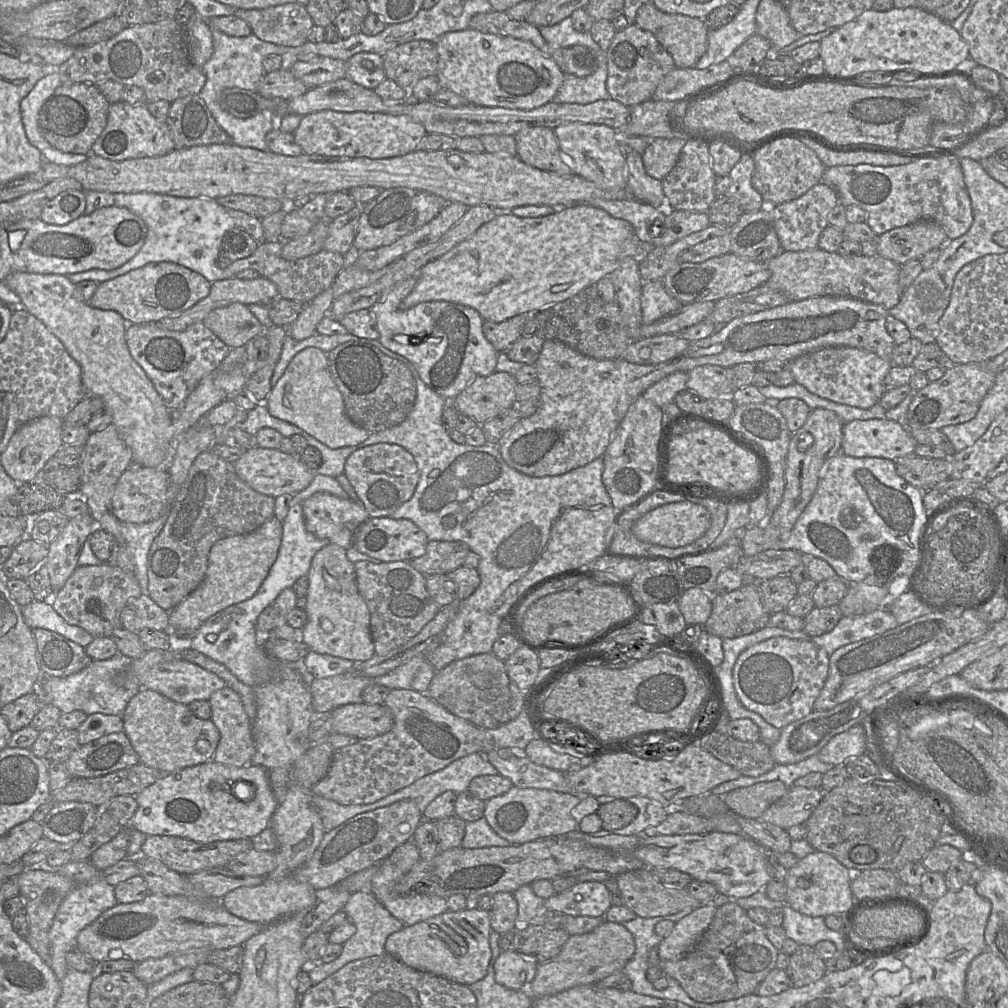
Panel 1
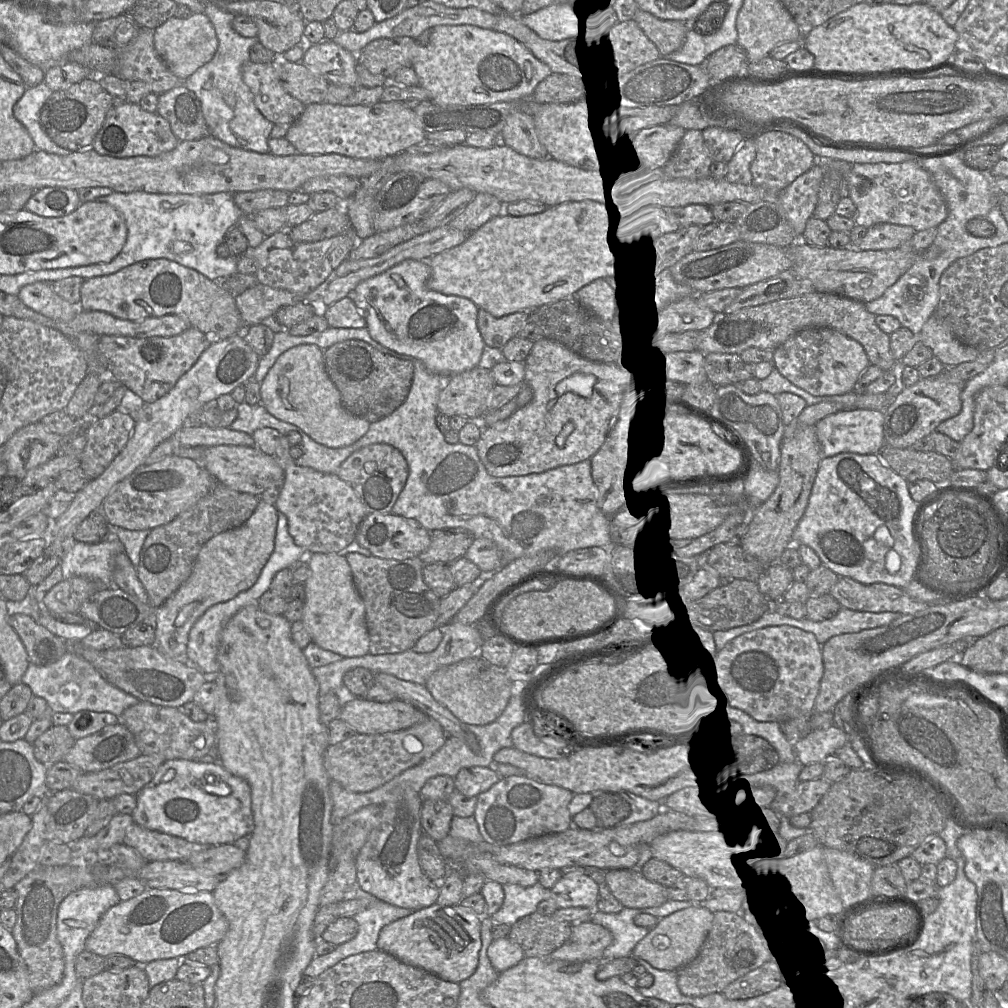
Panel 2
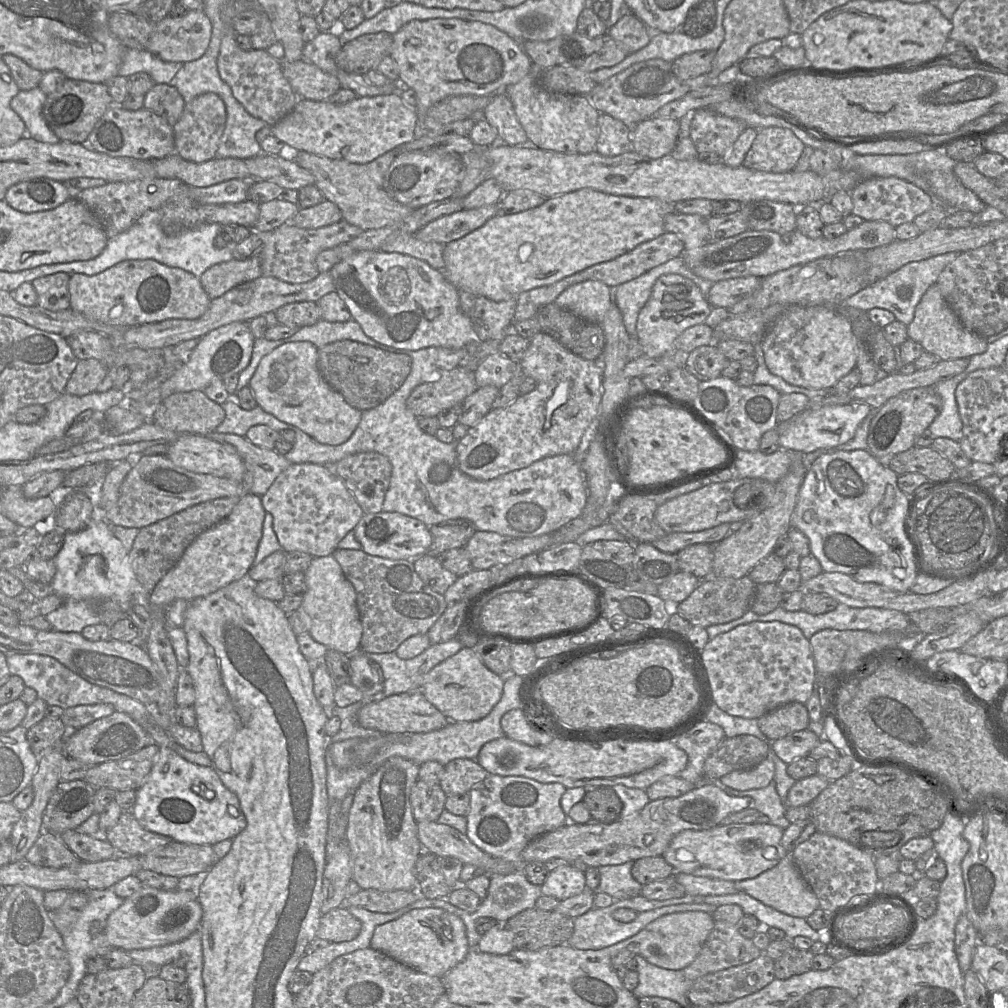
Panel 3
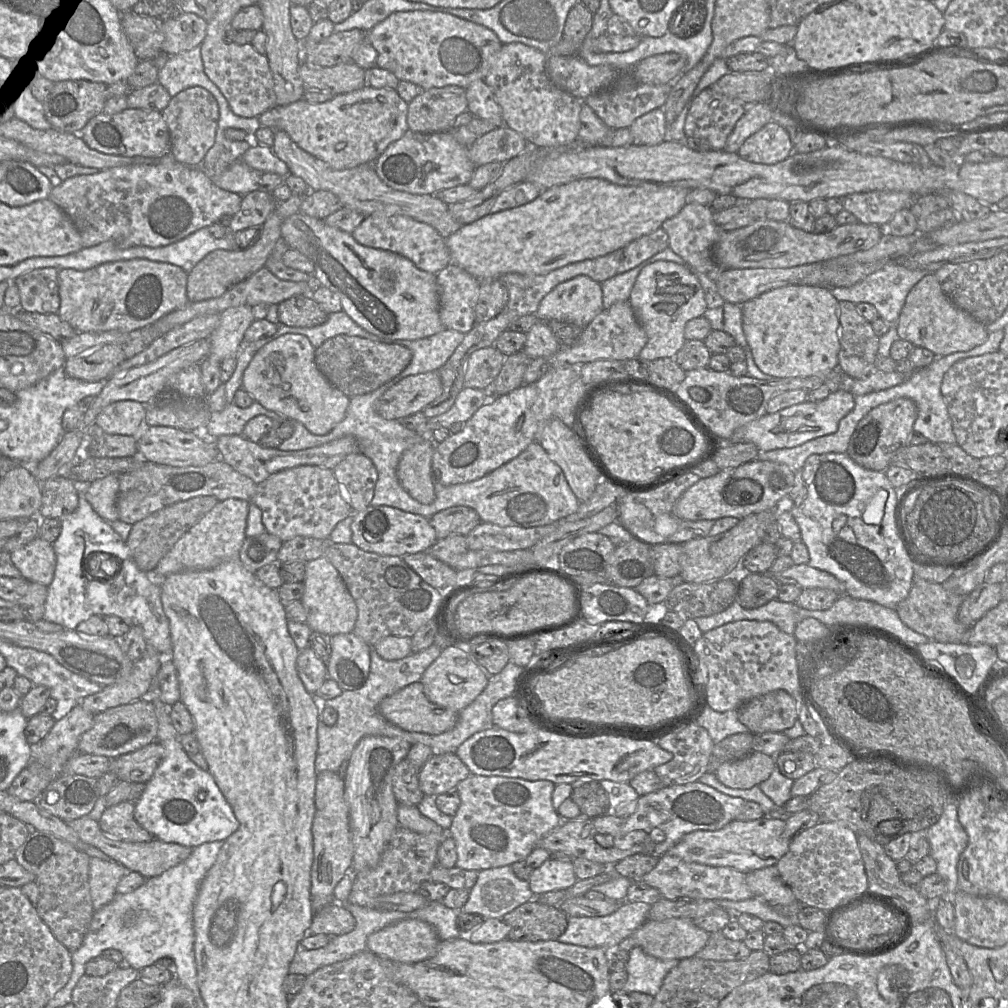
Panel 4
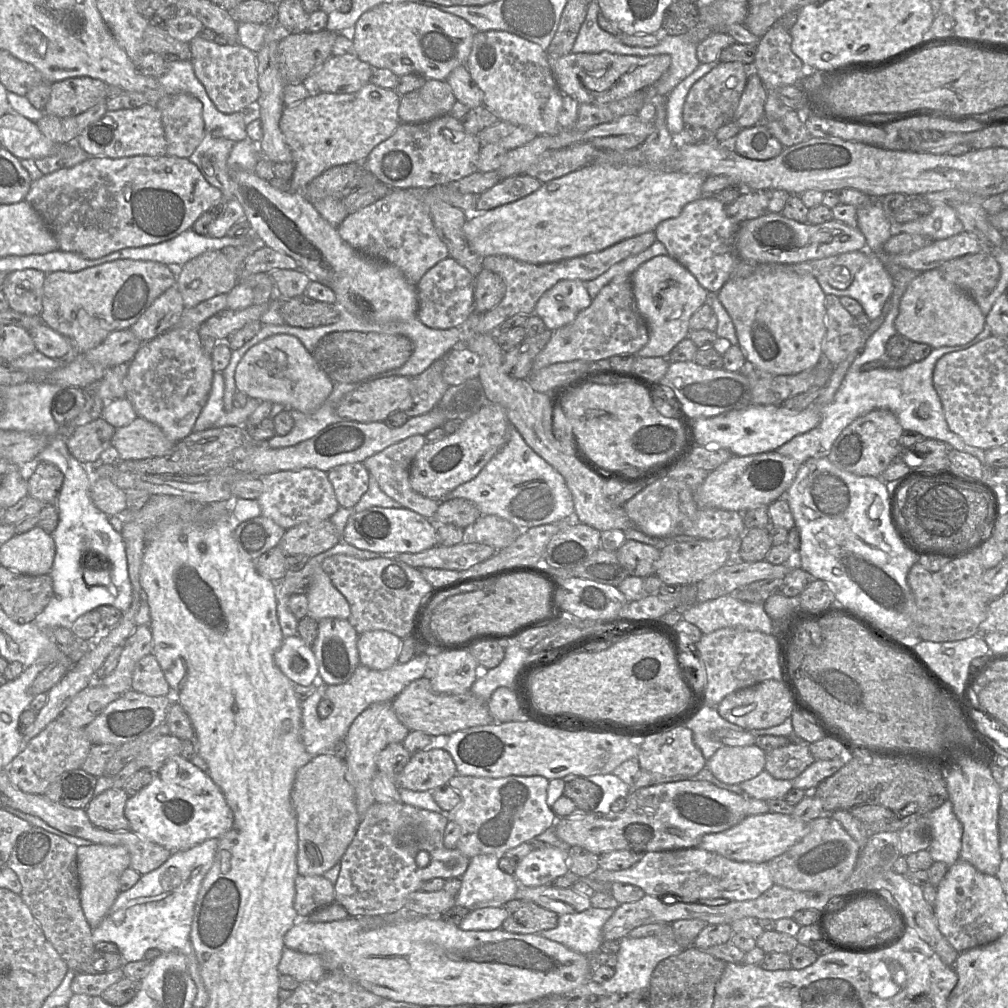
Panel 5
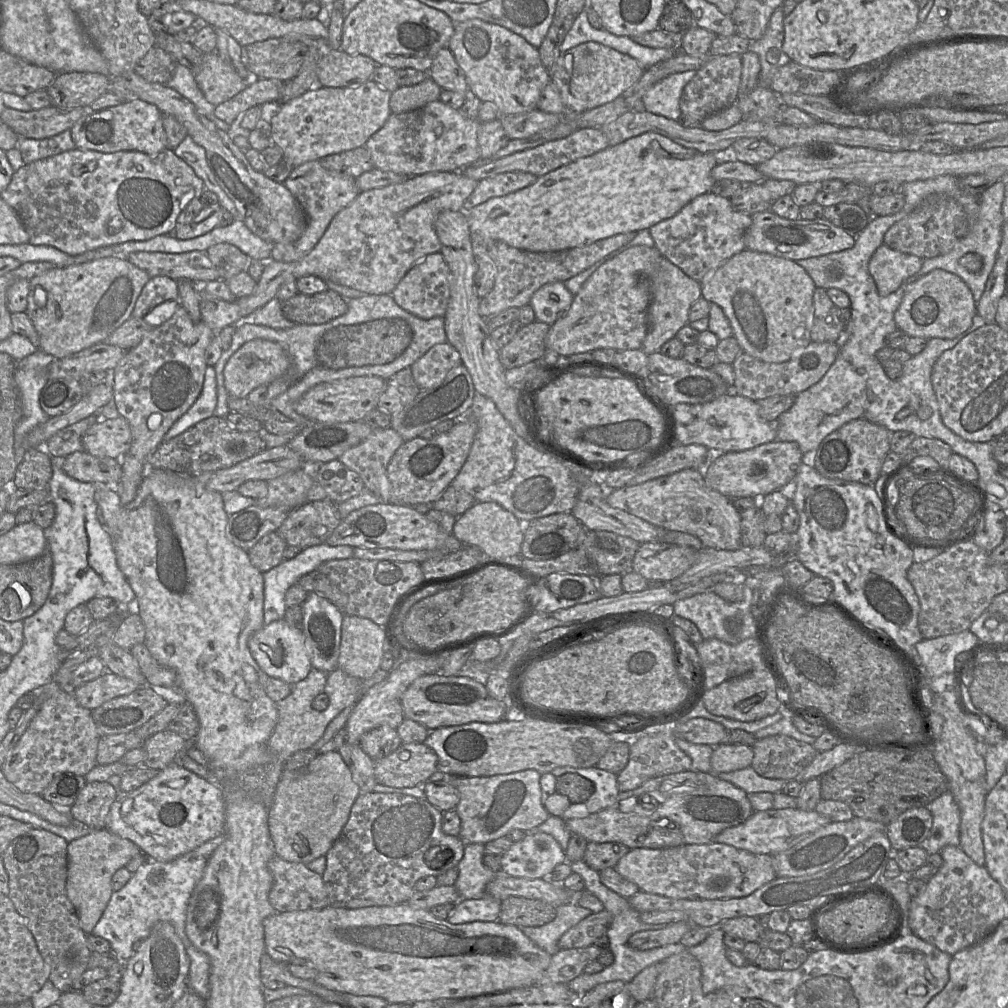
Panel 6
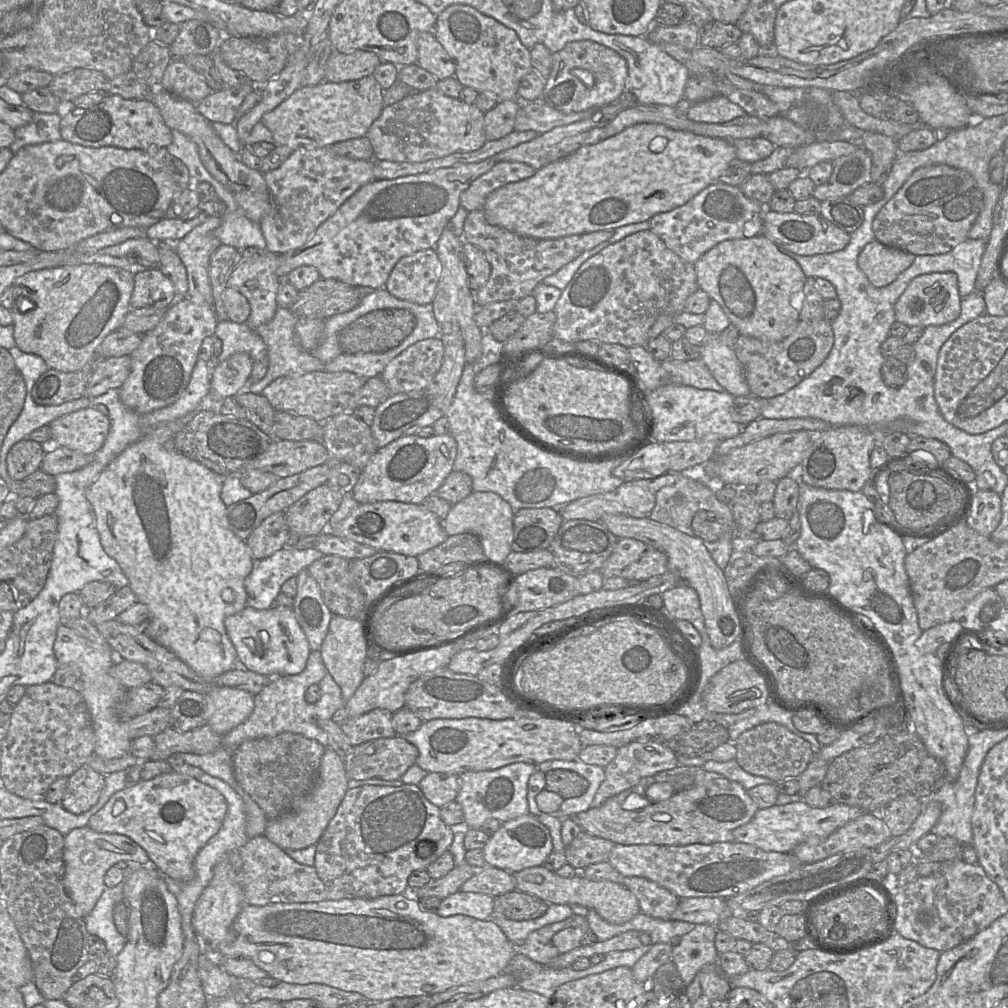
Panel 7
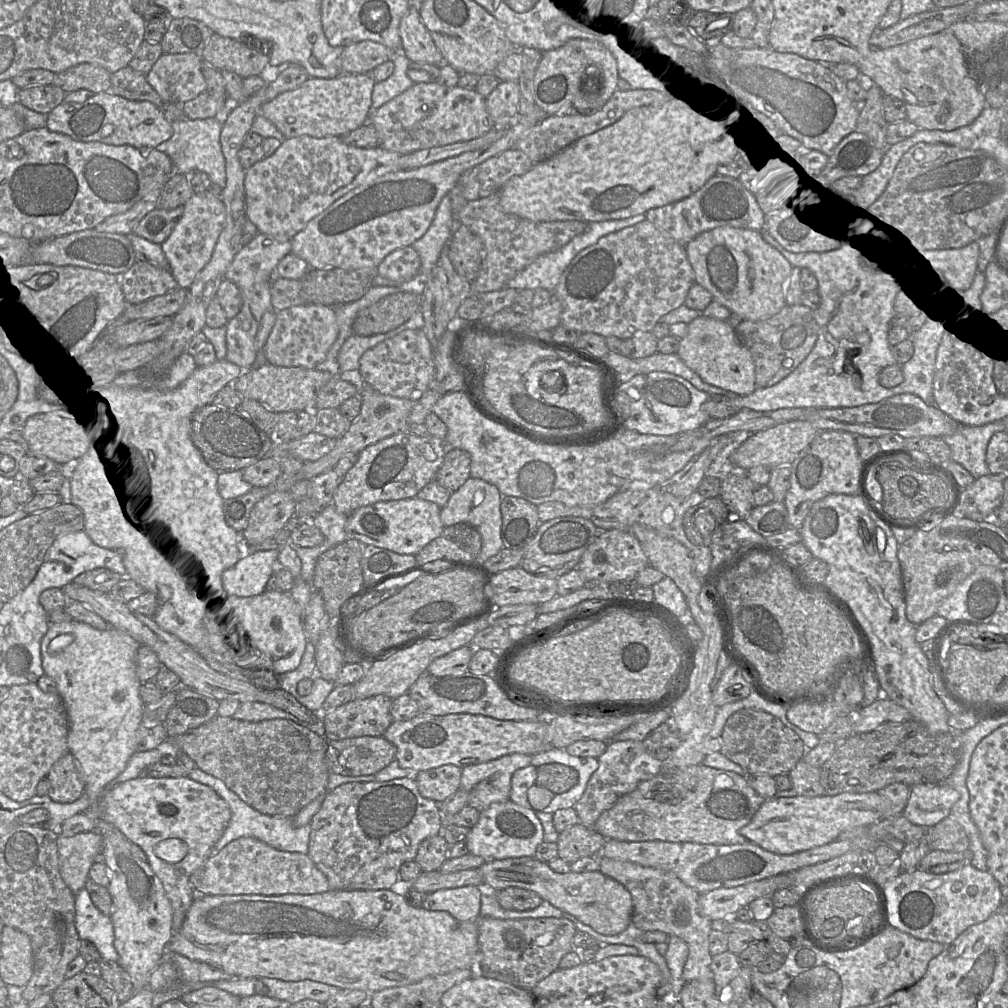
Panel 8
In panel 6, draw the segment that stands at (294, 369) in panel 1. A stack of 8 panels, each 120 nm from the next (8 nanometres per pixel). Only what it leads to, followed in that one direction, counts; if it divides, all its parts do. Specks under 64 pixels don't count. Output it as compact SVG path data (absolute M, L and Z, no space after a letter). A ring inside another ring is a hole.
M256 339L241 346L226 363L224 385L230 397L244 398L260 385L268 385L282 377L291 367L291 359L283 346L274 341Z

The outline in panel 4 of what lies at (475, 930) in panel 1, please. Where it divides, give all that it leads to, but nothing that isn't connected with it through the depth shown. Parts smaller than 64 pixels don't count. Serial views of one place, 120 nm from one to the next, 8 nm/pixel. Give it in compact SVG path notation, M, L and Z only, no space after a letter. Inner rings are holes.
M406 919L369 935L366 949L382 959L414 964L434 957L439 944L432 926L417 919Z

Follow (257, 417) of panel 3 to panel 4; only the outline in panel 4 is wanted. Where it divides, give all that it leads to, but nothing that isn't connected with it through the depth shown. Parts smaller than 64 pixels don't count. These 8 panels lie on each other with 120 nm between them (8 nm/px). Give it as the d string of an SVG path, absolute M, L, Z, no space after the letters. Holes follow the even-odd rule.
M255 401L247 408L240 408L232 402L227 404L223 410L212 413L209 422L200 434L213 440L223 435L242 435L246 423L258 415L268 416L279 425L285 419L282 415L264 408Z

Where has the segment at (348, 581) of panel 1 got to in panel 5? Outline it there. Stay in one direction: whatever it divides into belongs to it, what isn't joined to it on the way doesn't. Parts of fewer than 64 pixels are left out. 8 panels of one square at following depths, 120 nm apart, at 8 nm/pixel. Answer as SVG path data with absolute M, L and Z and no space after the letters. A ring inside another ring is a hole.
M317 567L312 574L312 586L307 592L308 613L312 619L348 619L350 605L345 596L333 585L328 574Z

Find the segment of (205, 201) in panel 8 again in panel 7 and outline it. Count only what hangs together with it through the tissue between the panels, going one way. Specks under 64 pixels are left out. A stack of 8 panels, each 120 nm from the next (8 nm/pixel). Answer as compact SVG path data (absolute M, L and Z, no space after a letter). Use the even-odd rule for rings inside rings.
M208 215L204 222L173 244L186 269L188 280L186 296L193 302L209 305L212 309L213 295L208 265L210 256L221 245L215 236L215 230L221 222L221 217Z

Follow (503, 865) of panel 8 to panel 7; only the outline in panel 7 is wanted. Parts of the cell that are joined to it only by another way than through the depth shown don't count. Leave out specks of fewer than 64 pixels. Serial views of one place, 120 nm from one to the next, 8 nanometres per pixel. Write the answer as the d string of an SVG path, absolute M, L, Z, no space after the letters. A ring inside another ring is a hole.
M543 865L510 872L516 883L516 890L535 895L548 904L579 904L594 910L605 921L612 924L623 924L640 912L636 896L623 884L609 880L593 881L581 874L572 878L559 876L556 872L546 869Z

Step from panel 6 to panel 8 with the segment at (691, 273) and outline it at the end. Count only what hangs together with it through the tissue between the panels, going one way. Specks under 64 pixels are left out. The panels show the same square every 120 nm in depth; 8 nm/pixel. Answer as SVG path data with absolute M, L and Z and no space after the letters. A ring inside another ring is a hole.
M715 175L710 178L699 190L685 199L670 203L665 206L652 208L645 213L649 220L657 229L668 237L685 246L698 235L722 226L751 229L761 231L766 226L767 214L762 209L759 197L751 194L738 179Z

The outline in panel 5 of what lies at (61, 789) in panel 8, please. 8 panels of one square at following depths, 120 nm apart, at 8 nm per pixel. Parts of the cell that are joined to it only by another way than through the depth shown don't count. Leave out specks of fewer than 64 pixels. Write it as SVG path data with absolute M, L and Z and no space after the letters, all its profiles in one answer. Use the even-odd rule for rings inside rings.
M110 788L94 796L85 808L90 821L97 827L111 832L129 831L125 805L129 796L123 788Z

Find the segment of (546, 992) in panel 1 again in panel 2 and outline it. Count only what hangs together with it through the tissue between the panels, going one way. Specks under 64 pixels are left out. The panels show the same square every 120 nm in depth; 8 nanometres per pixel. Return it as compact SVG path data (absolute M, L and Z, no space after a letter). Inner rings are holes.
M590 921L574 924L568 940L548 957L572 963L601 960L603 953L613 941L606 928Z

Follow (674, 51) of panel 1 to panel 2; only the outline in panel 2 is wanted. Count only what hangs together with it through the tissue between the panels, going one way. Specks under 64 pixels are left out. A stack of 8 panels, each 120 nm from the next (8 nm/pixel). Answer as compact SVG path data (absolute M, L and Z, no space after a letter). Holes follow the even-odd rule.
M640 9L636 11L634 20L664 58L678 50L685 41L688 31L685 22L662 20Z

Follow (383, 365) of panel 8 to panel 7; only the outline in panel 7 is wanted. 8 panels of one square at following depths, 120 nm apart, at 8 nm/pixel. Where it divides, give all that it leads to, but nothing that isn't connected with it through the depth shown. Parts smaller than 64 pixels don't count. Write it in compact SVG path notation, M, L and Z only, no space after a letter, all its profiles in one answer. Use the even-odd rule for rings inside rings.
M439 337L424 339L392 359L380 376L392 394L422 390L440 369L443 355Z

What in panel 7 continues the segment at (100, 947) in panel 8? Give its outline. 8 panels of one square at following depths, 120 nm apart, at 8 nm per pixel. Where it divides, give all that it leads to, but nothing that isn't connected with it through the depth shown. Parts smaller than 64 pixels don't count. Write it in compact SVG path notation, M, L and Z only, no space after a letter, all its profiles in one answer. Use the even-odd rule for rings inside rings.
M122 884L113 888L106 887L93 910L84 918L87 932L102 939L107 952L114 957L122 951L126 944L126 936L119 933L113 919L114 908L122 901Z

